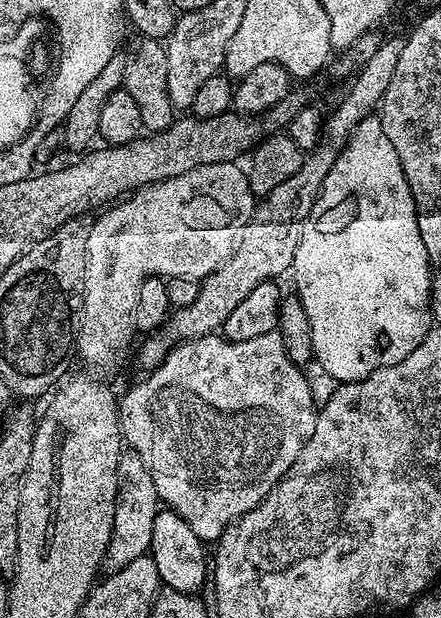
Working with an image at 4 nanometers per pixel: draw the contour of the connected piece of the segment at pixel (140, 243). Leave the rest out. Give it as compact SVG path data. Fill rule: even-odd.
M235 162L217 166L205 164L176 178L166 178L152 186L140 186L130 196L108 205L102 211L104 214L95 223L90 223L89 245L85 248L83 315L77 331L78 357L80 354L91 366L111 366L130 348L131 341L137 337L137 296L145 280L187 277L199 282L234 254L239 236L252 221L257 205L251 196L247 196L244 202L230 202L227 198L233 197L238 190L245 196L251 194L247 171L242 165L239 167Z

